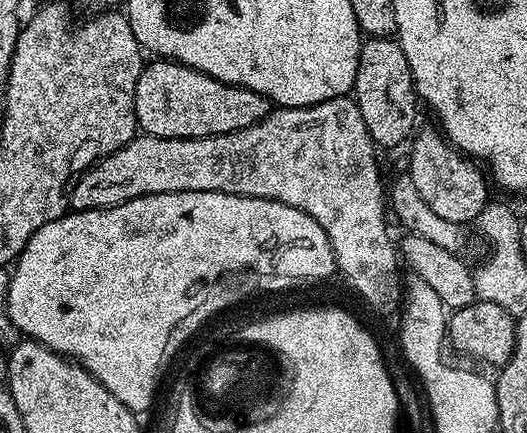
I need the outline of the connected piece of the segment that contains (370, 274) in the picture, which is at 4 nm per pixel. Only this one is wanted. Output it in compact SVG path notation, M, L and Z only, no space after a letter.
M348 95L338 97L337 99L325 99L325 103L317 103L309 107L275 107L268 112L266 117L261 118L257 123L249 127L241 127L237 131L229 131L221 135L212 137L194 137L193 139L165 139L164 137L148 137L146 135L137 135L128 145L121 147L115 153L110 153L100 161L95 162L82 177L76 180L71 186L71 195L69 205L72 210L81 209L104 209L110 205L120 205L129 199L144 197L150 193L180 193L181 191L217 191L218 193L232 193L242 197L256 197L257 199L269 199L277 203L285 203L289 207L297 207L305 211L305 215L319 224L321 231L329 239L329 243L335 252L335 264L338 272L343 272L343 277L376 309L379 313L396 312L397 306L401 301L401 273L399 277L398 269L401 267L401 257L397 252L397 245L391 242L391 237L387 234L387 217L389 221L389 209L385 204L385 181L379 178L379 165L375 162L375 152L377 146L372 141L369 131L365 127L365 119L361 119L361 111L357 107L354 96Z

